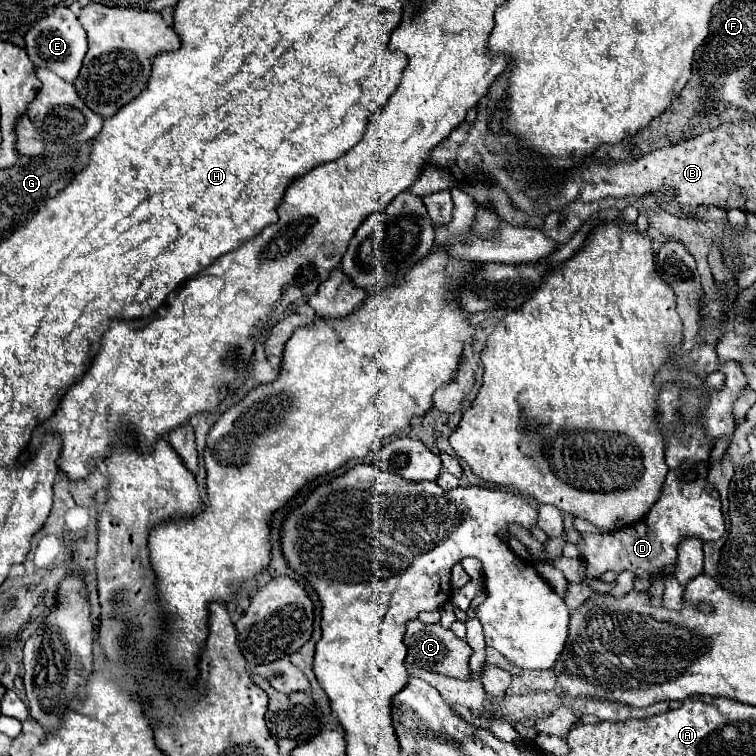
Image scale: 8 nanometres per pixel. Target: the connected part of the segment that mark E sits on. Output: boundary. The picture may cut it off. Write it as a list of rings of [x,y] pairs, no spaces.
[[[59,4],[47,16],[43,16],[31,26],[31,30],[25,34],[25,48],[35,68],[49,68],[55,74],[59,74],[63,80],[75,82],[81,70],[81,62],[87,54],[87,38],[77,16],[69,8]]]

